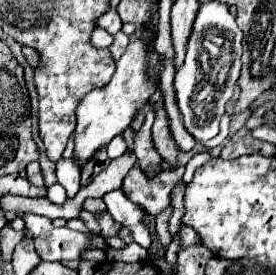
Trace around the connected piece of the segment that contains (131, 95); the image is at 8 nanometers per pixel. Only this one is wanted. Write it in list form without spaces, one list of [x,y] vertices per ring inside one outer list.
[[[152,32],[138,34],[136,40],[132,40],[128,44],[122,58],[116,62],[116,74],[112,76],[110,84],[106,84],[106,88],[90,92],[78,104],[78,108],[76,108],[78,126],[74,132],[74,162],[80,168],[84,168],[84,164],[90,162],[100,148],[108,146],[114,136],[124,132],[124,128],[134,118],[134,112],[138,112],[146,104],[146,100],[150,98],[150,92],[154,92],[154,84],[158,82],[158,78],[148,78],[148,68],[158,70],[160,58],[152,48],[150,34]]]

